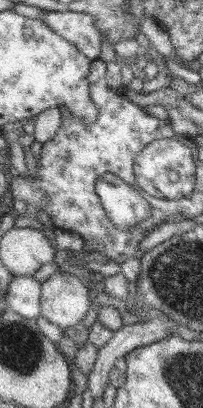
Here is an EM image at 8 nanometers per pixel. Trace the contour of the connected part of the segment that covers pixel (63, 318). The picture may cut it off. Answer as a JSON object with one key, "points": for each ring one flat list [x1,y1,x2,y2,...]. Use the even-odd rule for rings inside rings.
{"points":[[65,267,40,284,39,315,61,330,76,326,90,309,87,288]]}

